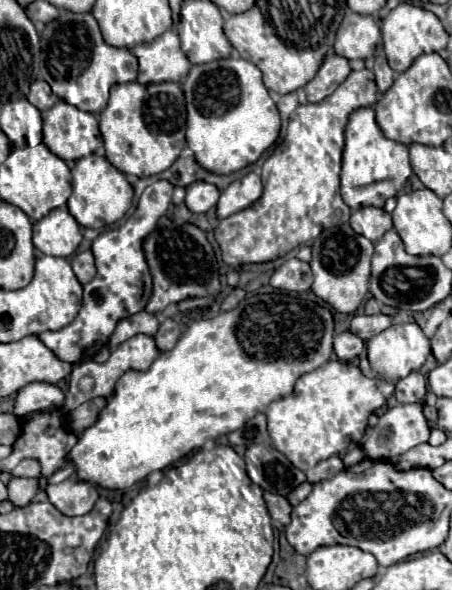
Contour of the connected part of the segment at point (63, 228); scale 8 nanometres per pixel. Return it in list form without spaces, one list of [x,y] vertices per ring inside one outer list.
[[[65,206],[51,210],[33,224],[33,244],[49,256],[69,258],[81,242],[81,230]]]

